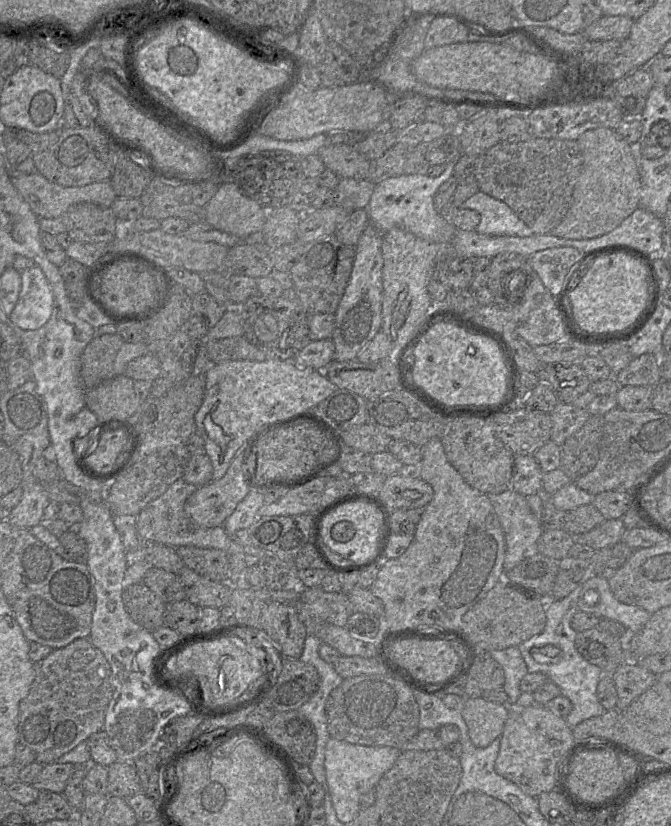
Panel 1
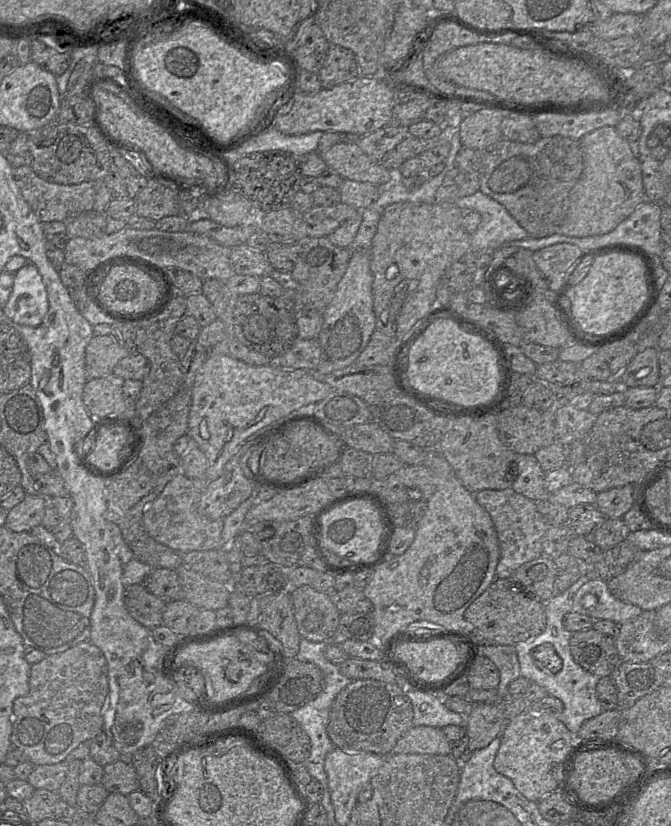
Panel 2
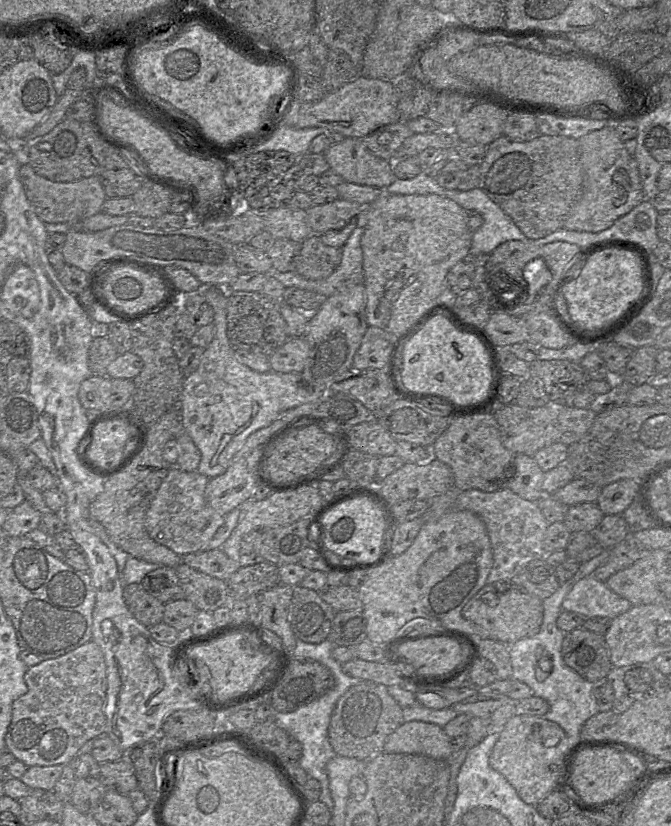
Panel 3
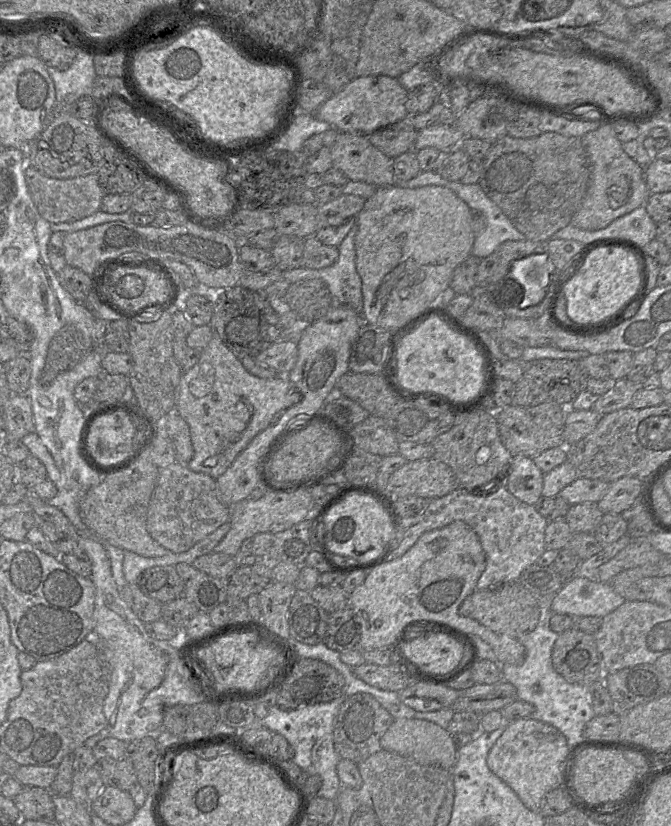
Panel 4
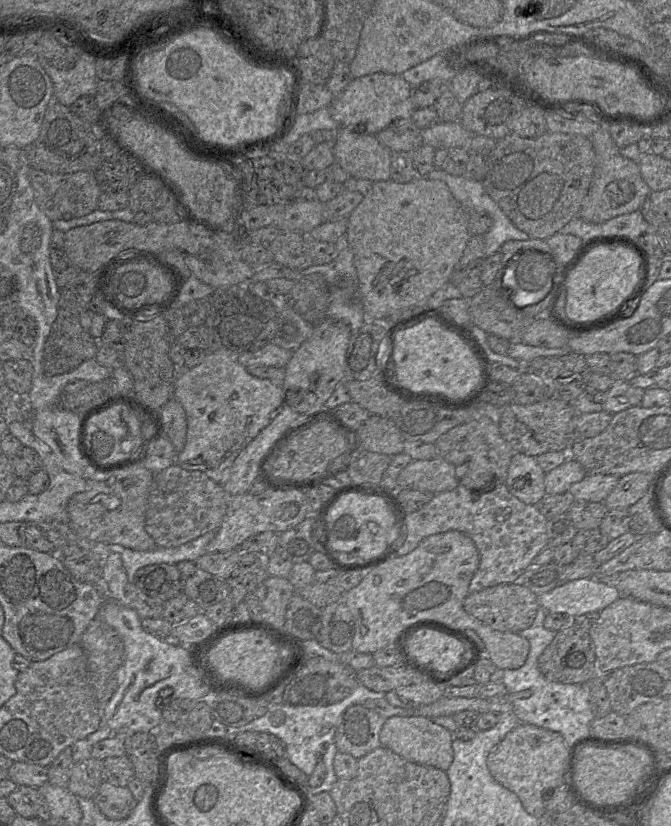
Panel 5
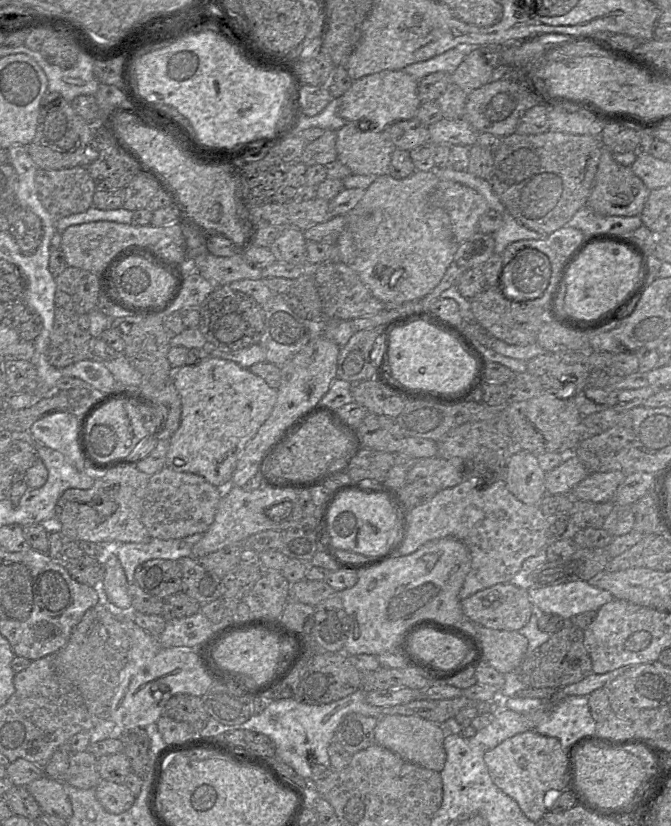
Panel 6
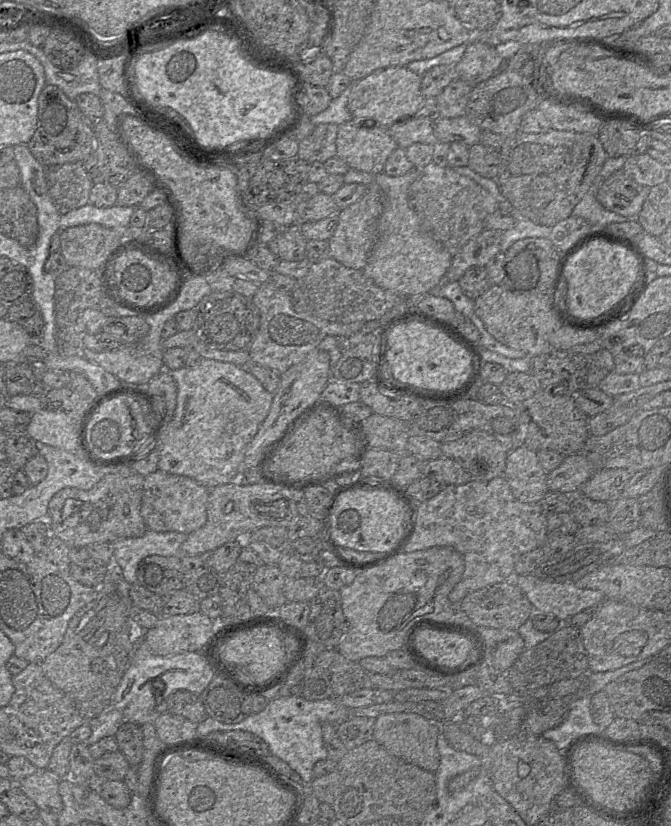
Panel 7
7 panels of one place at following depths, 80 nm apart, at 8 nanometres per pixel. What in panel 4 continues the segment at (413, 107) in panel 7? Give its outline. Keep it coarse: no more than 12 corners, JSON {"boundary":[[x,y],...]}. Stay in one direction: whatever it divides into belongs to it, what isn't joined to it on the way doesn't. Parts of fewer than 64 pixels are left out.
{"boundary":[[355,77],[315,111],[369,136],[408,120],[397,78]]}

